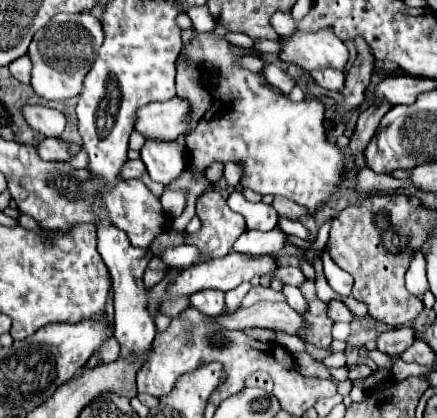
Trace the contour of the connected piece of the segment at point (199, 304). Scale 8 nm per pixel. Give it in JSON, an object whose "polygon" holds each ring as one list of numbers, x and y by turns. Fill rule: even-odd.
{"polygon":[[198,291,196,295,190,295,192,307,206,315,220,315,224,311,224,293,222,291]]}

